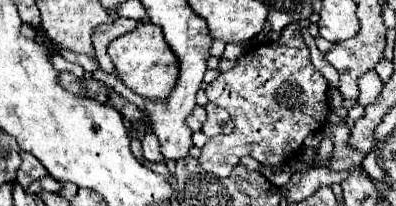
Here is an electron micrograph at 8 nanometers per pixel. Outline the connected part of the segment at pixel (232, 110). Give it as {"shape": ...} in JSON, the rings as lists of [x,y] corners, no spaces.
{"shape":[[[282,30],[280,40],[262,44],[238,58],[238,64],[222,72],[206,88],[212,104],[228,110],[234,130],[214,136],[202,148],[198,162],[214,176],[230,176],[242,156],[250,154],[258,162],[282,164],[302,148],[308,134],[318,132],[328,118],[328,82],[310,62],[310,52],[300,32]]]}

